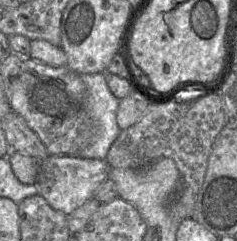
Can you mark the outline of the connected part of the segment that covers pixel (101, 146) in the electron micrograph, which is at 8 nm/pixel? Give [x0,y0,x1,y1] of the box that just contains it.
[78,73,121,160]

